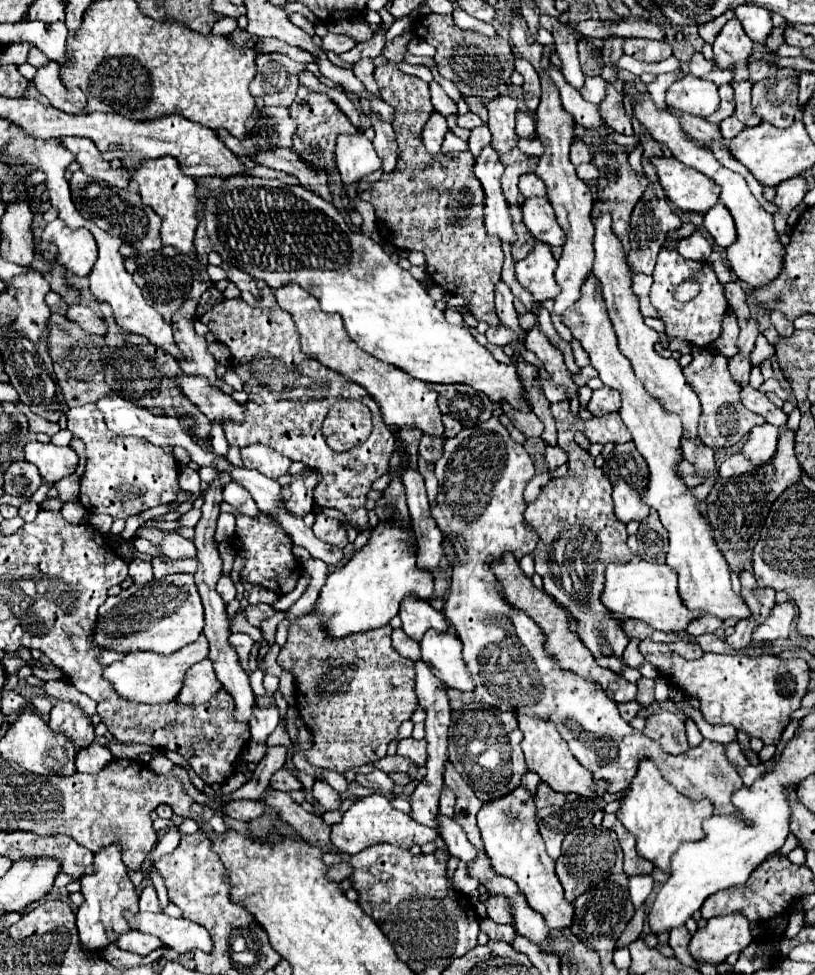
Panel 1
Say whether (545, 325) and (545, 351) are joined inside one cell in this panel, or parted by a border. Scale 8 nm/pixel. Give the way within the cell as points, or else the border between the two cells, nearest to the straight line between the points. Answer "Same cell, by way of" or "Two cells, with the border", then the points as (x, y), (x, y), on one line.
Two cells, with the border (537, 326), (537, 328), (558, 348), (558, 351), (561, 351), (564, 363), (566, 364), (566, 367), (570, 370), (570, 373), (573, 375)

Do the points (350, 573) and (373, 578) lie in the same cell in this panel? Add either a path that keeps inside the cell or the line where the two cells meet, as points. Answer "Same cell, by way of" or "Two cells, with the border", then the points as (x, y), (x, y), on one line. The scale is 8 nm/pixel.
Same cell, by way of (361, 575)

